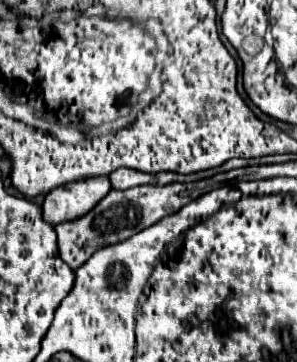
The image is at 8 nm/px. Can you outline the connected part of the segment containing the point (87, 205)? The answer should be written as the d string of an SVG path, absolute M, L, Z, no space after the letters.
M108 177L82 179L52 189L42 203L44 219L50 225L58 225L70 219L78 219L88 213L110 191Z

